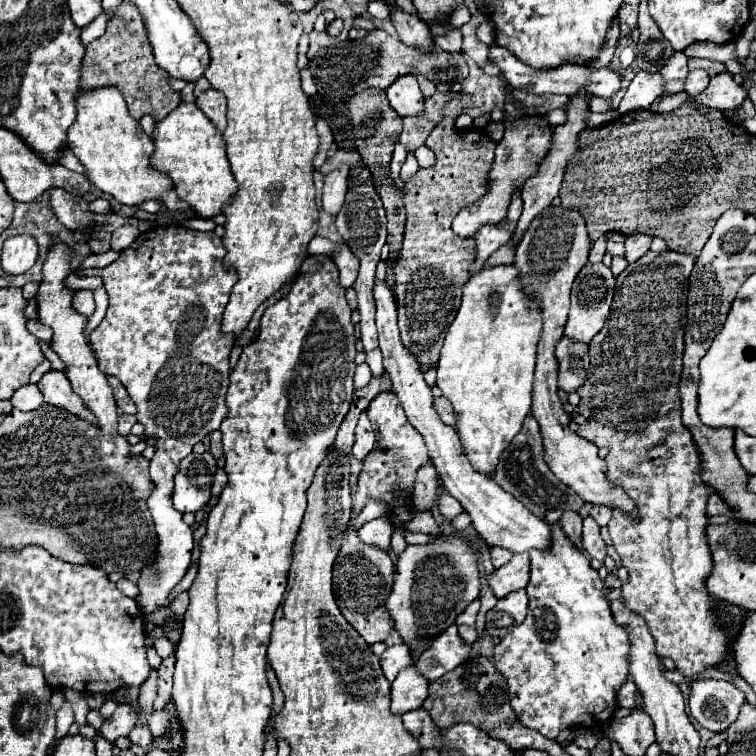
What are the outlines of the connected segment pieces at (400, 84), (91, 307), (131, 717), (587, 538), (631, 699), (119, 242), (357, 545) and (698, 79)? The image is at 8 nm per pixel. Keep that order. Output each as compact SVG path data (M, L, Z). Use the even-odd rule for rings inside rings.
M414 75L398 77L386 89L386 93L388 93L390 107L400 117L422 117L424 115L424 95L422 95Z
M78 291L76 293L76 299L74 299L74 309L78 309L82 315L88 315L90 317L96 311L92 291Z
M118 705L114 715L100 727L100 733L108 739L114 741L120 735L128 735L138 721L138 711L132 705Z
M586 517L586 519L584 519L582 545L584 545L584 551L586 551L592 559L602 561L602 559L606 557L606 543L604 543L602 537L600 537L600 525L598 525L592 517Z
M628 680L623 686L621 687L619 694L618 694L618 704L622 708L633 709L636 707L636 692L638 688L634 681Z
M126 227L126 229L116 229L112 233L112 251L124 251L124 247L128 247L138 235L136 227Z
M350 529L346 531L342 549L334 563L332 585L334 585L336 603L342 611L342 615L364 637L364 641L368 645L374 645L376 641L386 641L388 633L394 629L394 621L384 605L392 591L394 575L396 575L394 563L386 551L366 545L360 541L360 537L354 531L350 531Z
M694 69L686 77L686 93L688 95L700 95L708 87L710 75L704 69Z

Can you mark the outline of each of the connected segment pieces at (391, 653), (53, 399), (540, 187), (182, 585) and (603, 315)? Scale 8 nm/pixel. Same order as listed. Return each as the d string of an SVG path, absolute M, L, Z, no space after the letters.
M392 645L388 647L382 655L380 655L380 665L382 665L382 673L384 677L392 683L396 679L396 675L410 667L414 663L412 659L412 653L410 653L410 647L408 645Z
M56 369L46 371L38 383L38 389L42 391L46 403L56 405L56 407L64 407L64 409L72 411L74 415L80 415L82 419L94 421L92 413L84 407L82 399L78 395L74 395L74 391L68 383L68 377L62 371L56 371Z
M580 91L578 95L572 97L572 103L568 105L568 111L566 111L566 123L558 125L554 129L554 135L552 135L552 149L546 153L546 157L542 157L542 163L538 163L538 171L536 175L532 175L524 187L522 187L522 199L524 199L524 211L516 223L516 229L512 233L512 247L516 247L522 239L522 235L528 231L528 225L532 223L532 219L544 211L544 207L548 207L552 203L552 199L558 195L558 189L560 189L560 183L562 183L562 177L564 177L564 169L566 169L566 163L570 161L570 157L574 157L576 149L574 147L574 141L578 141L578 135L582 129L588 127L586 123L586 117L588 117L588 99L580 99L584 97L584 91Z
M194 563L190 569L188 569L188 573L184 575L184 579L182 579L182 581L176 585L176 589L170 593L170 595L172 595L172 599L176 599L176 595L180 595L182 591L186 591L186 589L192 585L194 577L196 577L196 563Z
M586 263L586 267L580 271L572 285L572 299L570 299L570 315L566 321L566 337L582 343L590 343L592 337L604 327L604 321L608 319L610 313L610 303L614 295L614 275L612 271L604 265L592 265Z

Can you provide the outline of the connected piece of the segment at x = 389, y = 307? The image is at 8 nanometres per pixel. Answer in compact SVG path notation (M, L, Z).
M384 281L374 285L374 301L376 301L376 325L378 325L378 335L380 335L380 351L384 355L384 369L392 379L392 391L398 395L408 421L424 437L428 455L430 455L436 471L440 473L446 491L464 505L466 513L472 517L474 529L486 539L488 545L498 545L498 547L510 549L514 553L548 547L550 545L548 523L544 519L532 515L524 505L520 505L516 499L512 499L512 495L508 495L494 479L488 479L486 475L478 475L478 471L468 463L468 459L460 447L460 439L458 439L456 431L452 427L440 423L440 417L436 415L434 407L432 407L430 387L426 385L424 375L422 375L422 365L400 341L400 331L396 325L396 301Z

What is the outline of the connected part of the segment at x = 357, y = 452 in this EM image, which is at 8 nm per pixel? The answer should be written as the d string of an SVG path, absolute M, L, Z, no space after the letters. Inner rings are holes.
M364 411L358 419L358 425L356 425L356 441L354 441L354 447L352 447L352 455L358 461L362 461L364 455L368 455L368 451L372 451L374 441L376 441L376 433L374 433L372 423L368 421L366 411Z

